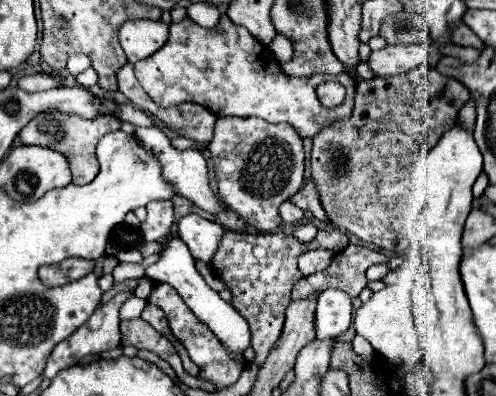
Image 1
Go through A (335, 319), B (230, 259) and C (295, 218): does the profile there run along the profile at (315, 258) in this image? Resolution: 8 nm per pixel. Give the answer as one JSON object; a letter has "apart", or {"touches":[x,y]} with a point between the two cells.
{"A":"apart","B":{"touches":[307,250]},"C":"apart"}

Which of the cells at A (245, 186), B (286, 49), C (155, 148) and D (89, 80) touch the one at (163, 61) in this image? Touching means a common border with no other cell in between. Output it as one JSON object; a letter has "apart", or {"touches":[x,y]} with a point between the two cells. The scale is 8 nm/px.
{"A":{"touches":[266,120]},"B":{"touches":[273,56]},"C":"apart","D":"apart"}

